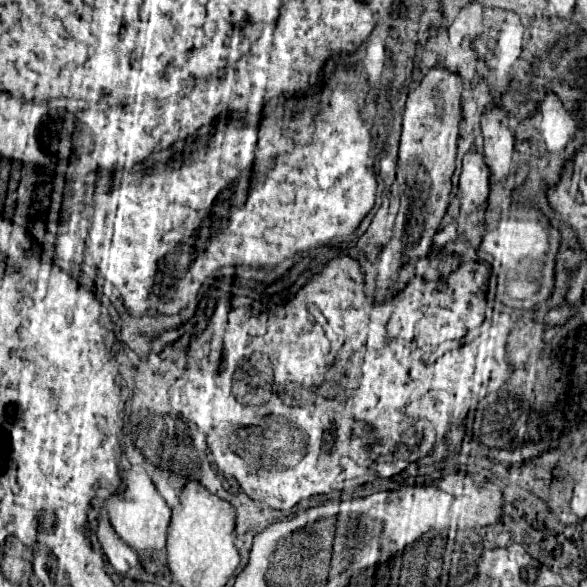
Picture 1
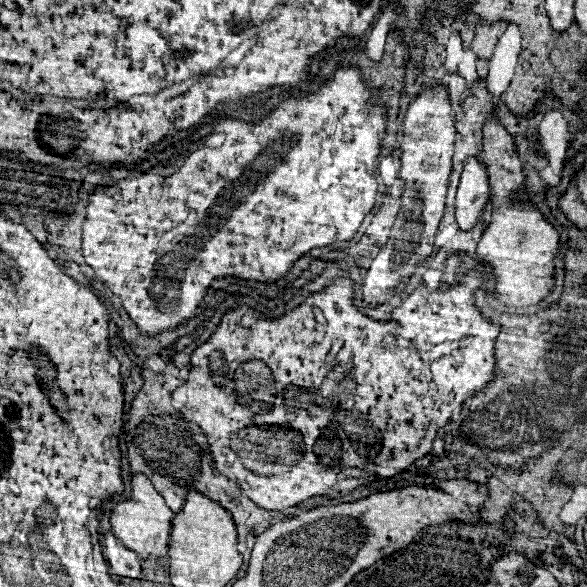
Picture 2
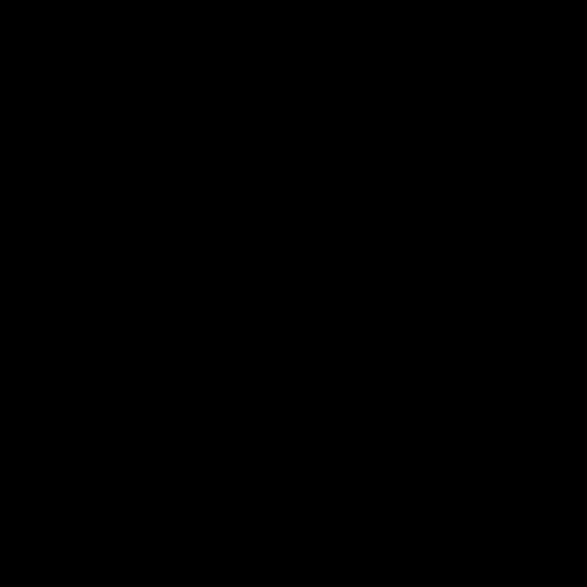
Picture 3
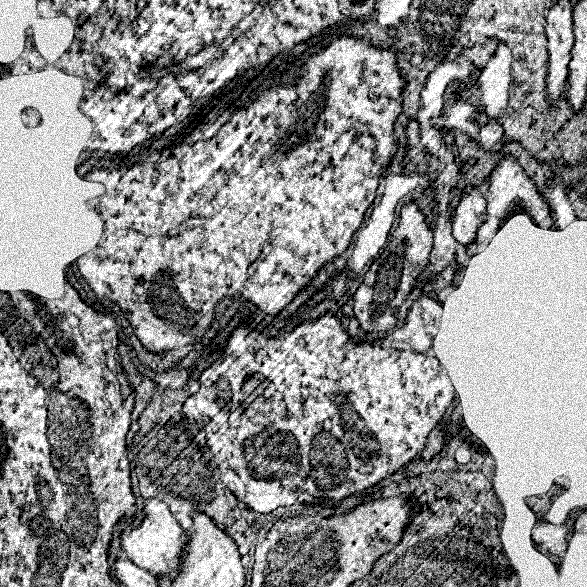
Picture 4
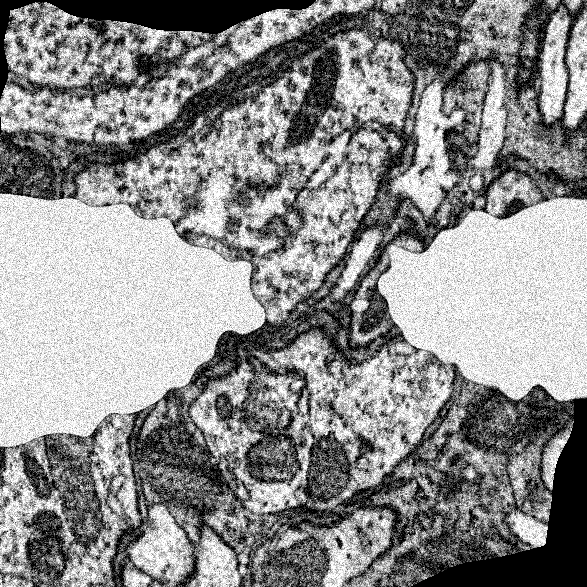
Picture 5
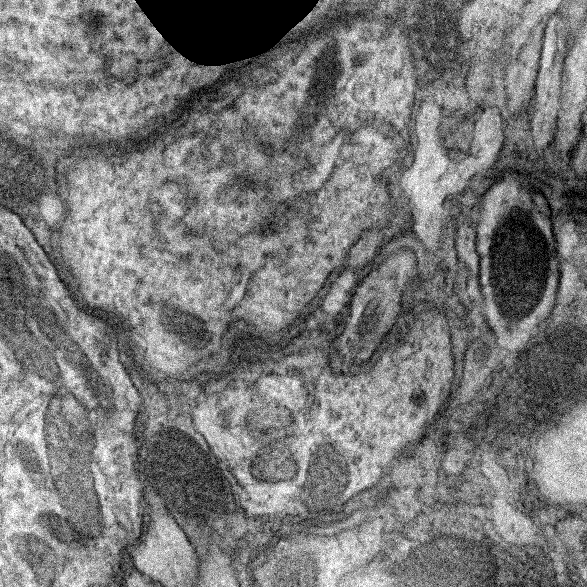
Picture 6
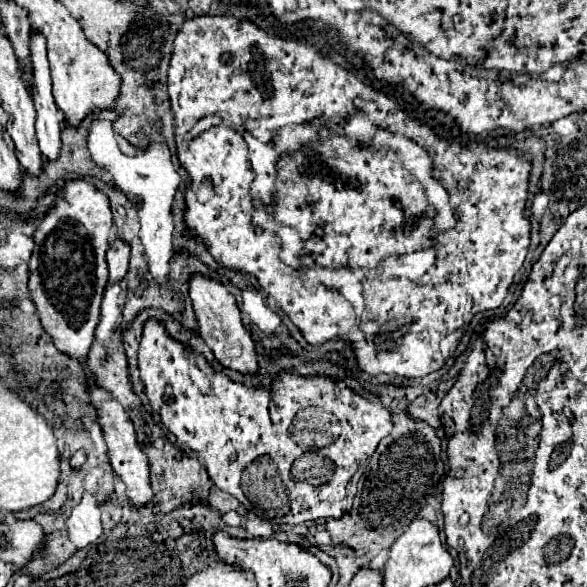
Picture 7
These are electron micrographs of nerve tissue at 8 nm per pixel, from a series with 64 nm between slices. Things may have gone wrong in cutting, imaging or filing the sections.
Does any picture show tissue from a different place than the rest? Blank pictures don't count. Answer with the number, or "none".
none

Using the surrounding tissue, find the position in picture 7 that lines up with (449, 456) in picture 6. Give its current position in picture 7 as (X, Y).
(137, 456)

